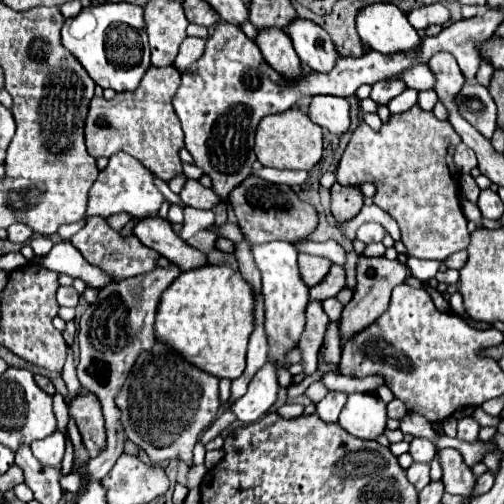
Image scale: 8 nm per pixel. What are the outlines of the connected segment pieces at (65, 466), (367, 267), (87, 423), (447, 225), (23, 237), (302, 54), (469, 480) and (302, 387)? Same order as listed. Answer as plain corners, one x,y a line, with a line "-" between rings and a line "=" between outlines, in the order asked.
69,435
65,436
65,441
66,441
66,451
62,460
62,469
61,469
62,475
70,474
72,472
72,467
74,465
73,463
74,448
=
384,255
382,257
358,257
356,265
356,289
352,301
344,307
340,317
340,335
342,339
348,337
348,333
358,333
358,329
366,329
366,325
372,325
390,305
392,289
400,283
404,283
408,277
412,277
410,267
406,263
400,263
398,259
390,261
=
90,391
78,393
68,403
68,413
74,419
90,457
96,457
106,447
106,427
98,397
=
416,103
412,109
404,113
390,115
386,123
382,123
380,131
374,131
366,123
360,123
348,147
342,153
336,179
340,185
354,187
362,183
374,183
376,195
374,205
386,211
400,227
400,241
408,249
410,257
418,259
434,259
444,261
448,255
456,251
464,251
470,245
470,233
466,227
466,217
460,209
460,183
458,183
458,167
454,165
454,149
462,143
460,135
452,127
450,121
438,121
432,111
420,109
=
10,225
8,229
8,241
12,241
12,243
20,243
20,245
24,245
30,237
32,237
32,229
28,229
26,225
=
296,17
286,27
300,61
314,71
330,71
338,57
330,35
310,19
=
440,449
436,453
436,457
438,457
438,461
442,465
442,471
444,471
442,483
444,483
446,491
468,497
472,493
476,477
472,475
470,467
464,463
460,451
456,451
456,449
=
305,377
302,382
299,384
294,384
287,389
287,397
288,400
292,400
306,391
306,389
310,386
310,383
314,383
316,381
316,377

